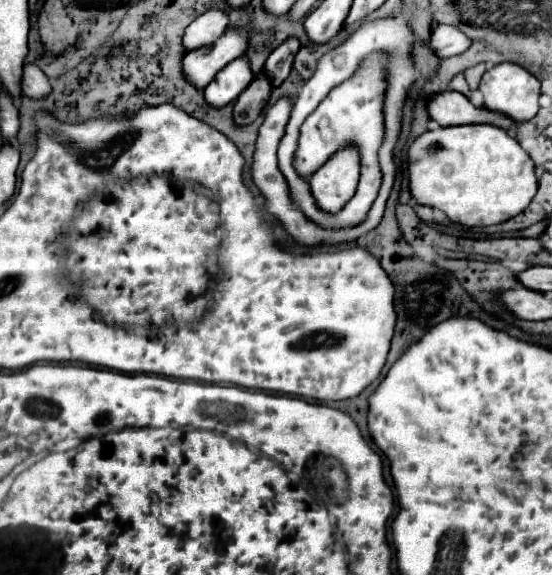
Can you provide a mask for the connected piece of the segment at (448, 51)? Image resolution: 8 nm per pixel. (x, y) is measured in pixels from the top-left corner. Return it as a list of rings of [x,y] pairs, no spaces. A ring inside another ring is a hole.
[[[439,25],[431,33],[429,45],[439,59],[447,59],[447,57],[453,57],[453,55],[467,51],[467,47],[471,45],[471,39],[467,35],[463,35],[461,31],[457,31],[457,27]]]

